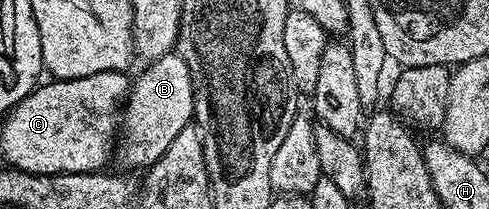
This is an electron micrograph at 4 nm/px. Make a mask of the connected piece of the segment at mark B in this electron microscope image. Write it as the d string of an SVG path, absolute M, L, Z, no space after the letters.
M175 51L168 53L157 61L148 62L144 68L138 77L132 78L131 92L123 105L123 136L115 149L116 160L121 160L129 171L148 170L150 165L161 158L163 151L175 143L175 135L179 135L179 131L183 131L183 127L193 121L193 73L179 54Z

